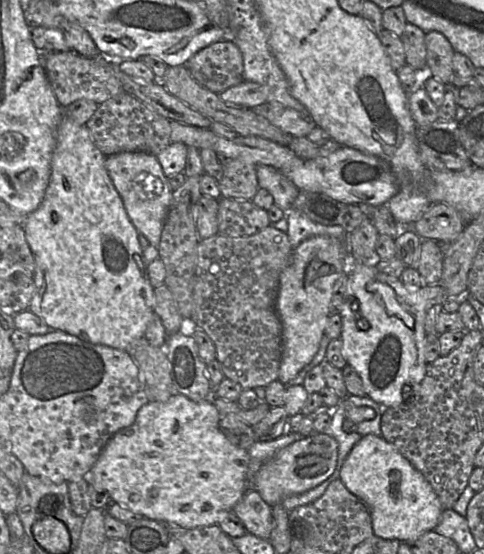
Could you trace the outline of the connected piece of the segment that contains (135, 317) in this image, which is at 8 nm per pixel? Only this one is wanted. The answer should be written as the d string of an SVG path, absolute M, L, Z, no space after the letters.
M64 116L60 122L56 145L51 159L51 175L44 198L39 207L24 217L23 230L35 260L35 291L28 310L41 318L52 330L62 331L95 345L128 350L138 339L144 337L148 324L155 315L154 288L150 283L143 250L135 229L125 210L122 198L114 187L105 167L106 156L95 146L86 125L78 125Z

